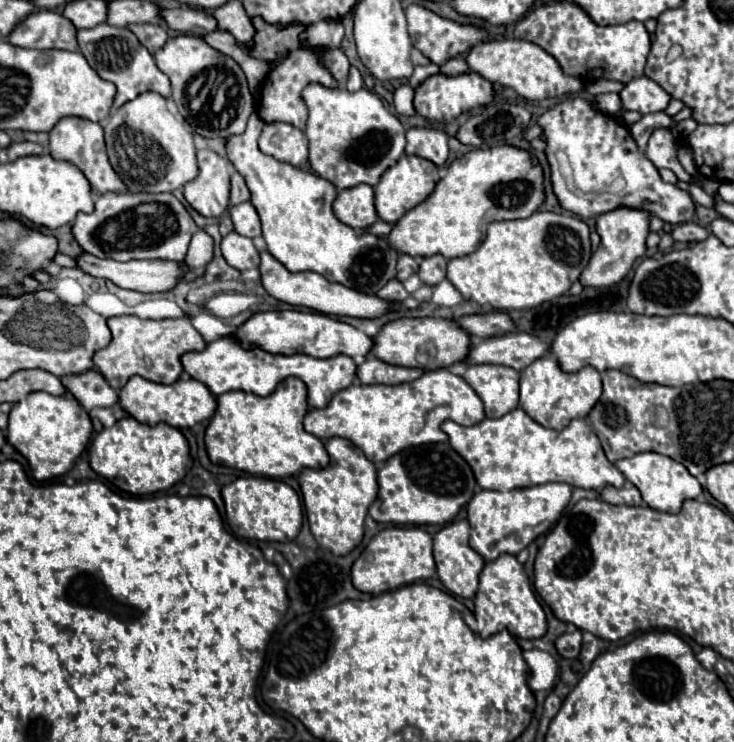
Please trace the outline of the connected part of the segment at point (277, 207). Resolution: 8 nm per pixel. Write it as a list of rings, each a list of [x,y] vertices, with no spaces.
[[[254,113],[248,119],[246,131],[242,135],[232,135],[226,139],[226,155],[234,169],[246,179],[246,185],[250,189],[250,201],[256,207],[260,221],[262,221],[262,235],[266,241],[268,251],[278,259],[290,273],[302,273],[302,271],[314,271],[326,277],[332,283],[346,285],[350,289],[356,289],[360,293],[376,295],[390,279],[396,277],[396,259],[398,251],[382,237],[370,235],[366,229],[354,229],[346,227],[338,217],[334,215],[332,203],[336,195],[336,187],[310,171],[302,171],[290,163],[282,163],[270,155],[264,155],[258,149],[258,137],[264,127],[264,121]]]

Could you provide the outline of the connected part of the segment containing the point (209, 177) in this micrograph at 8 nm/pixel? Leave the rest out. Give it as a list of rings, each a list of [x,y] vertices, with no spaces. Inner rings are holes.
[[[198,151],[200,175],[184,185],[184,197],[204,217],[220,217],[230,199],[230,173],[226,159],[216,151]]]

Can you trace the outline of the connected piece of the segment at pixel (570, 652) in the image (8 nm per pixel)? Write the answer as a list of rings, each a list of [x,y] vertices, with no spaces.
[[[564,633],[556,639],[556,651],[560,657],[564,659],[574,659],[580,653],[580,645],[582,645],[582,633]]]

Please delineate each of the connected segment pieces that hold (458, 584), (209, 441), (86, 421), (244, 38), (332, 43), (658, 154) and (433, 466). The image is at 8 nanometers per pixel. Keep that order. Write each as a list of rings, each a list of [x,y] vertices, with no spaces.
[[[452,521],[434,535],[434,561],[438,577],[450,593],[462,599],[472,599],[472,595],[478,589],[478,573],[484,567],[484,559],[474,549],[470,549],[468,535],[470,535],[470,525],[466,521]]]
[[[286,377],[268,397],[246,391],[226,391],[216,397],[216,403],[216,411],[204,435],[212,463],[274,479],[296,475],[306,467],[322,469],[328,465],[328,453],[322,441],[302,427],[308,403],[306,385],[298,377]]]
[[[30,393],[24,401],[12,405],[8,443],[20,451],[32,469],[36,481],[60,477],[72,469],[74,461],[86,449],[92,437],[92,423],[88,413],[74,397],[56,397],[50,393]]]
[[[230,1],[214,9],[214,19],[218,19],[218,29],[232,33],[240,43],[250,43],[254,37],[254,27],[246,15],[240,1]]]
[[[322,21],[322,23],[312,23],[304,33],[302,33],[302,41],[308,47],[340,47],[344,39],[344,25],[340,21]]]
[[[656,129],[648,141],[646,157],[657,168],[668,168],[676,174],[680,181],[690,182],[691,176],[684,171],[679,161],[676,161],[676,145],[678,141],[672,137],[668,129]]]
[[[448,443],[410,447],[378,469],[378,497],[370,507],[370,517],[392,525],[444,525],[472,499],[474,485],[470,465]]]

